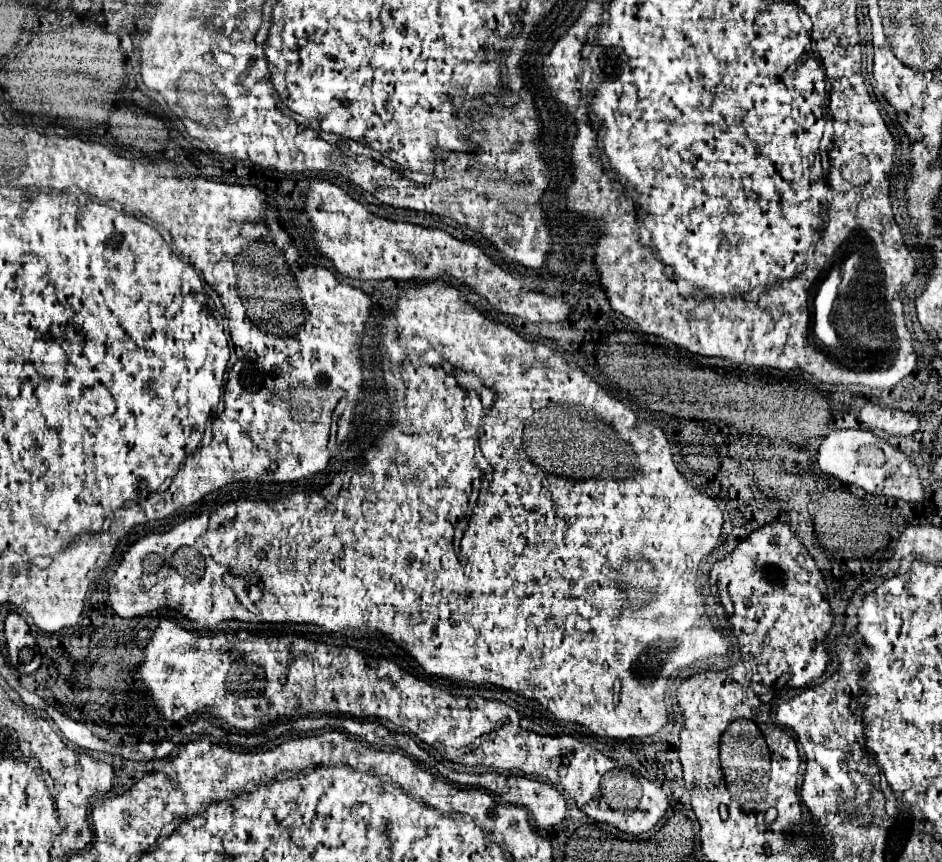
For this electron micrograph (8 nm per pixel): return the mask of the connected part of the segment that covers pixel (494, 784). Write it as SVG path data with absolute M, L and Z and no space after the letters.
M486 774L484 788L488 788L490 792L494 792L496 796L500 796L510 804L528 808L538 828L556 826L566 816L566 800L550 784L528 780L522 776Z

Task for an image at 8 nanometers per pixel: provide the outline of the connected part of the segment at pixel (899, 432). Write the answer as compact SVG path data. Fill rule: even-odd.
M866 404L860 410L860 422L884 430L892 436L912 436L918 430L918 416L902 410L884 410L876 404Z

